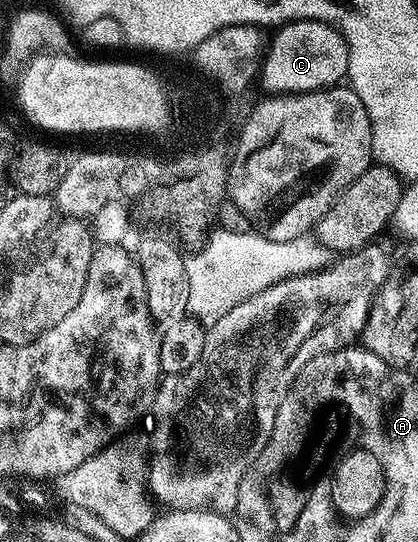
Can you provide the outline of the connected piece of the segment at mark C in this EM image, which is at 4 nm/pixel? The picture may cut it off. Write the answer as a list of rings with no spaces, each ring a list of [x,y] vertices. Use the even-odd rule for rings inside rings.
[[[294,20],[281,23],[273,32],[276,33],[269,44],[267,41],[258,68],[258,84],[260,80],[268,94],[298,96],[322,92],[325,88],[337,87],[347,77],[348,47],[344,35],[332,25],[321,20]]]

